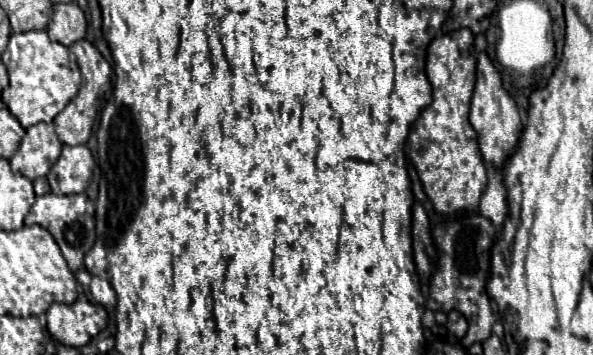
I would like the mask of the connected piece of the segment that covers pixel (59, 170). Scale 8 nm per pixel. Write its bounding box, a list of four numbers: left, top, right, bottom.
[48,145,94,195]

